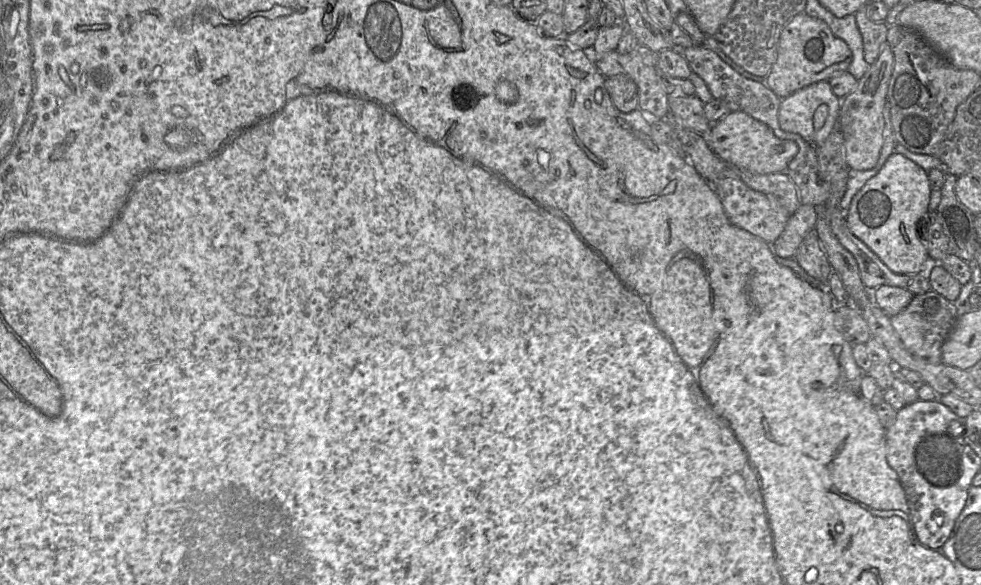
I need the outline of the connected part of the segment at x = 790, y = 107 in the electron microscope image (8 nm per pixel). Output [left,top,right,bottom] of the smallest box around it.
[779,81,842,146]

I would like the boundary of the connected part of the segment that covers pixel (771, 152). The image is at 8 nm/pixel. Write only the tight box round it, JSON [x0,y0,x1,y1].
[706,111,799,174]

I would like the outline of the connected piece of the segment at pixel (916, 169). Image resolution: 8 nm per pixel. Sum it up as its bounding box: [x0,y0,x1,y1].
[845,152,932,273]

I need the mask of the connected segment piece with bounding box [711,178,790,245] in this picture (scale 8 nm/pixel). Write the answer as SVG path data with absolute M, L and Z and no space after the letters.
M725 178L711 185L719 197L729 221L765 242L773 244L783 233L790 214L773 195L767 195L748 187L742 180Z

